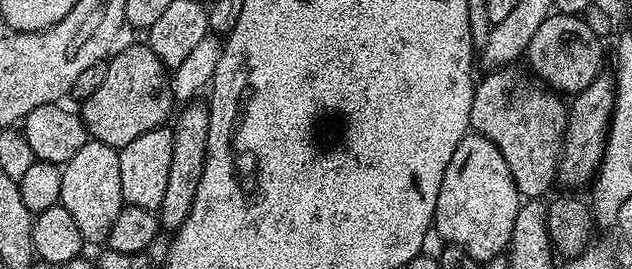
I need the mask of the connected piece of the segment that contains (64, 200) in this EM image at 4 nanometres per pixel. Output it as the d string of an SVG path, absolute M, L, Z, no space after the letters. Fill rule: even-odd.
M87 139L84 147L72 155L66 164L61 166L63 186L60 187L60 204L66 208L68 215L76 219L76 227L80 227L83 242L94 245L109 242L112 223L116 223L116 215L124 208L120 191L120 159L118 150L104 143Z

